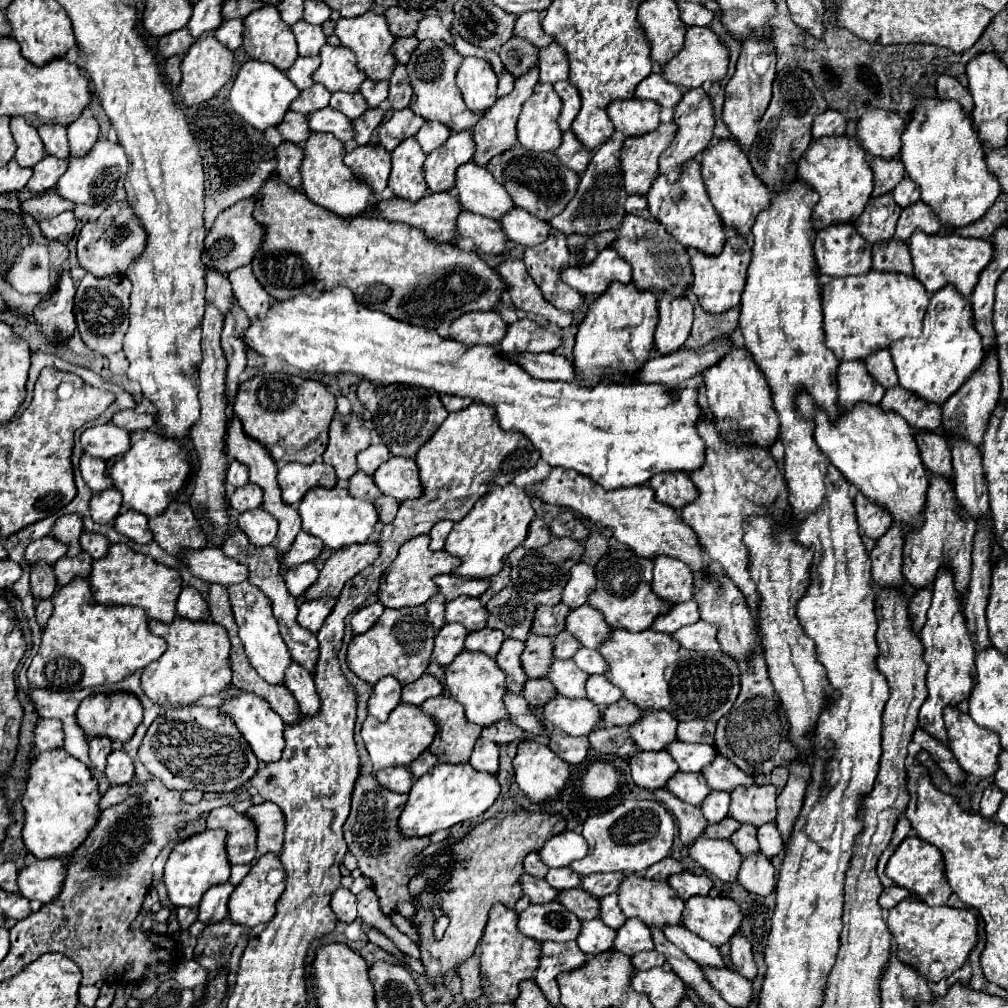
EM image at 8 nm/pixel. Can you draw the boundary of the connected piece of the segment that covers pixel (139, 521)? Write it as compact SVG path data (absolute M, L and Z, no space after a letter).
M136 511L120 513L114 519L114 529L118 533L126 535L128 539L136 541L136 543L148 543L148 541L152 541L152 531L148 529L146 515L136 515Z

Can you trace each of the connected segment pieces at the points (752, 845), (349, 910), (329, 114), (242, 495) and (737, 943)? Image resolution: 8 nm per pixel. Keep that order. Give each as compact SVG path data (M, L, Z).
M740 825L738 831L732 833L730 841L738 849L740 855L750 855L752 851L758 851L758 841L756 841L756 827L754 825Z
M344 887L336 889L332 893L332 911L336 913L338 921L352 923L356 919L356 895L352 895Z
M324 107L314 111L308 117L308 125L312 131L320 131L320 133L332 133L336 139L340 141L348 141L352 139L352 123L348 117L344 117L340 111L332 109L332 107Z
M246 483L244 487L234 489L234 491L230 493L228 501L230 501L230 507L232 507L236 513L250 511L250 509L262 505L262 489L256 487L256 483Z
M740 931L734 933L730 939L730 957L732 957L732 963L736 965L736 971L742 977L746 979L756 977L756 965L752 961L752 945Z

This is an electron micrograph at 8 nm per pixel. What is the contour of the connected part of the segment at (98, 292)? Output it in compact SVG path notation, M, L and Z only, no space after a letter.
M90 273L78 283L74 297L74 315L82 341L98 355L112 355L122 351L122 339L128 331L128 307L130 307L130 283L126 277L98 279Z

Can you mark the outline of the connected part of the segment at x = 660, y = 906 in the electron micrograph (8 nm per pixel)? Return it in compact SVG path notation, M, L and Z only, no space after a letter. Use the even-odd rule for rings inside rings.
M664 857L662 861L646 869L646 877L650 879L638 877L638 875L628 875L626 879L622 879L620 889L618 889L618 905L622 913L626 917L638 917L646 925L656 925L656 927L678 925L680 913L684 909L684 901L676 897L676 891L666 881L660 881L660 879L668 879L668 875L674 875L680 871L682 871L682 865L674 857Z

